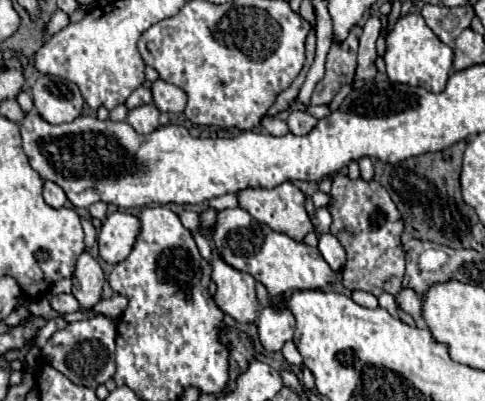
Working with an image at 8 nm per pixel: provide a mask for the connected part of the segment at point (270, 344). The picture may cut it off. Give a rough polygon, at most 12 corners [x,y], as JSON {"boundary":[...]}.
{"boundary":[[262,308],[260,342],[280,352],[294,338],[296,320],[288,310]]}

